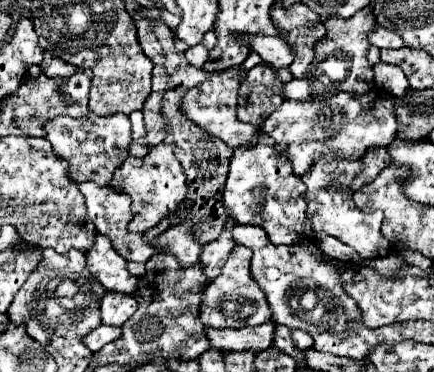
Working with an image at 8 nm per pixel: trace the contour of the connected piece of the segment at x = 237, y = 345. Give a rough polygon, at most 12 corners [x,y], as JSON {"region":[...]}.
{"region":[[274,323],[254,329],[204,327],[212,349],[262,351],[272,345]]}

